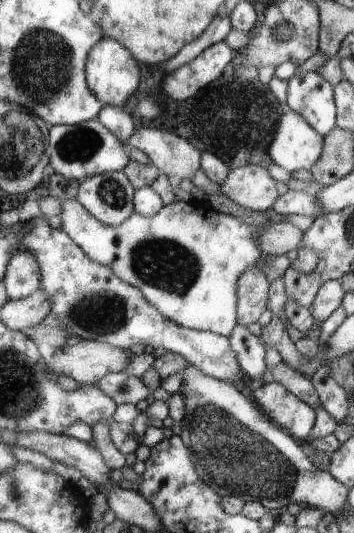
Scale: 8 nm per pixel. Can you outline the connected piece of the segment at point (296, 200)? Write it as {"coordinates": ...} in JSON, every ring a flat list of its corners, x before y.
{"coordinates":[[288,190,286,194,282,194,282,196,280,196,279,201,277,201,273,207,278,215,282,216,297,214,300,216,304,215,316,219,317,217,320,217,321,213,323,212,320,206,320,200,317,200,317,196,314,195,313,191,310,191,308,194,306,194,306,192,296,192,294,190]]}

